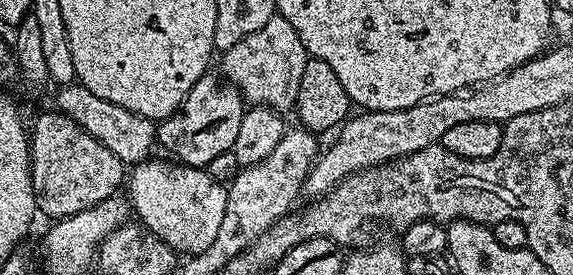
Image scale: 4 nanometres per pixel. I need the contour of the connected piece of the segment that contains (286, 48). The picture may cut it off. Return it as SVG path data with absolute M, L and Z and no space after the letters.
M271 16L261 30L253 30L249 38L241 38L237 46L226 49L222 56L226 83L232 84L248 105L266 106L280 114L286 113L286 108L294 109L297 86L301 86L301 73L309 57L297 30L289 26L285 17Z

